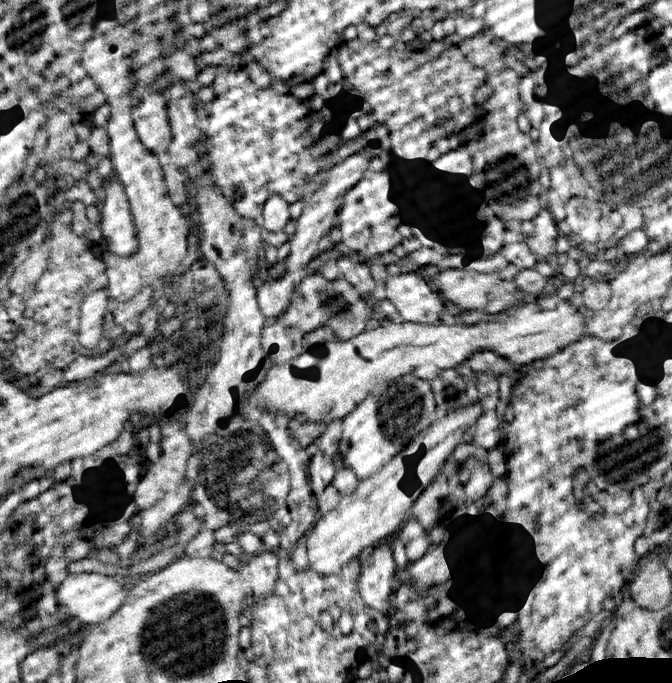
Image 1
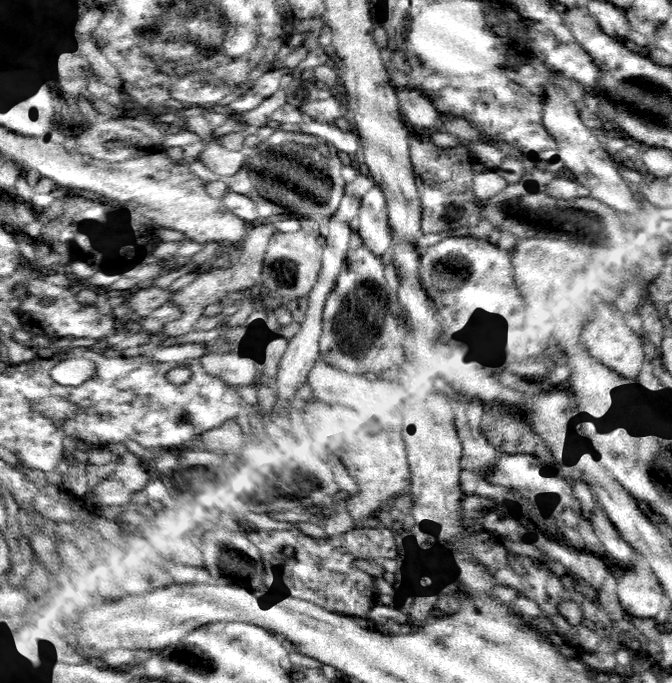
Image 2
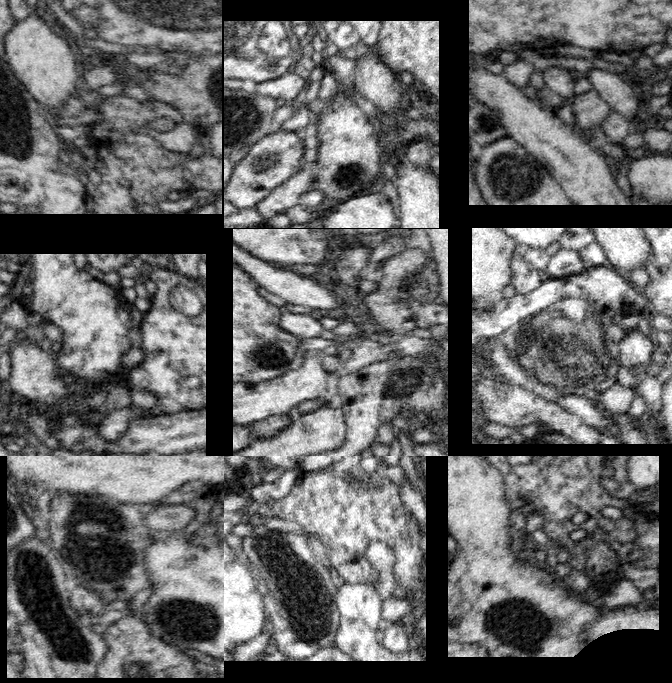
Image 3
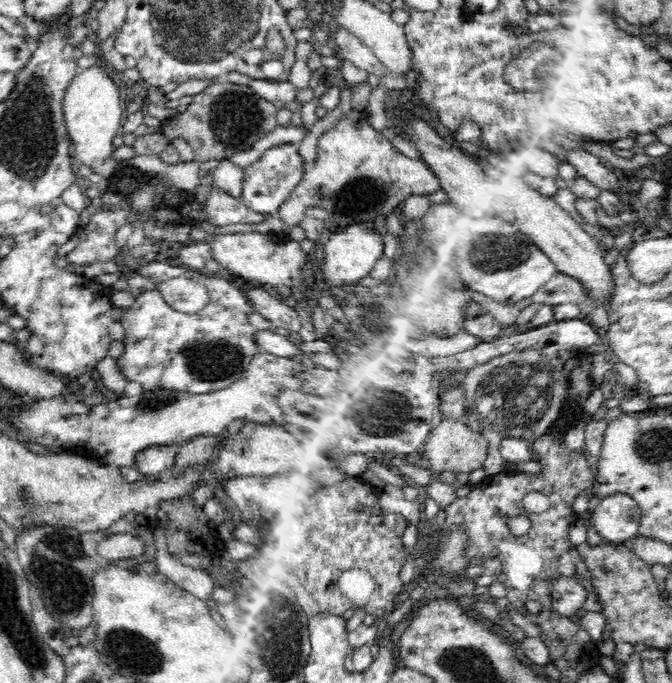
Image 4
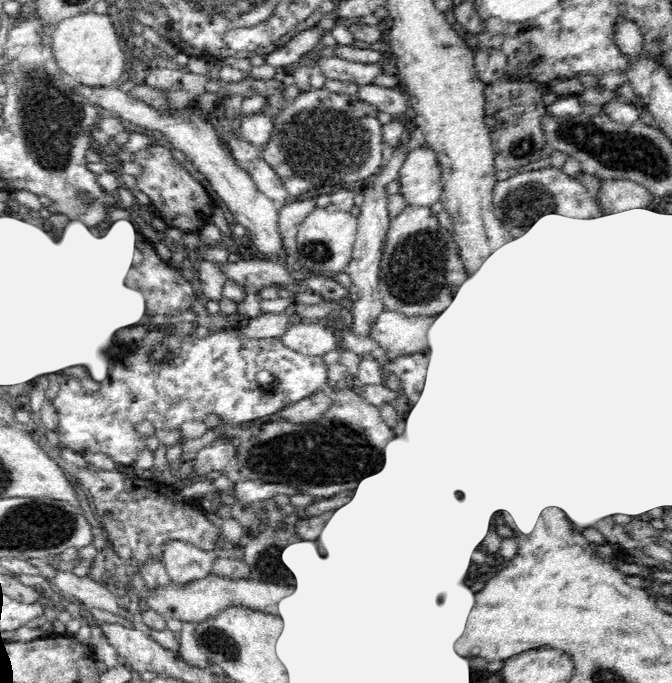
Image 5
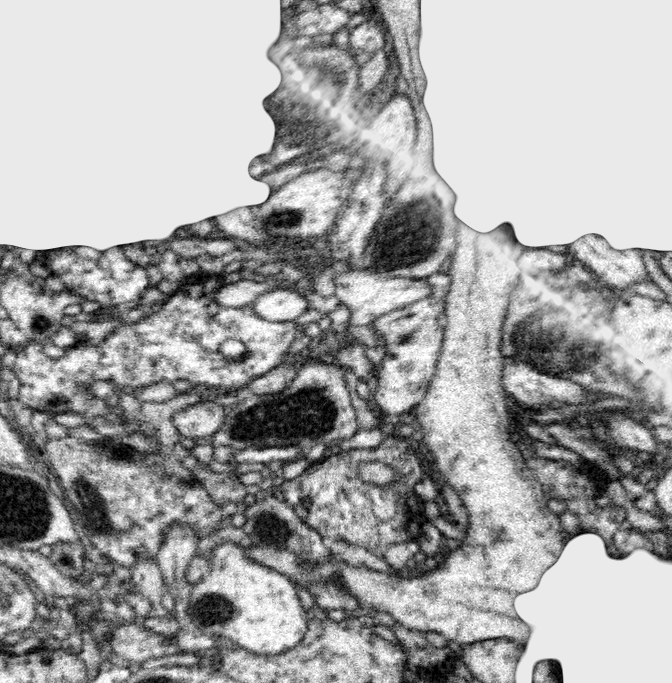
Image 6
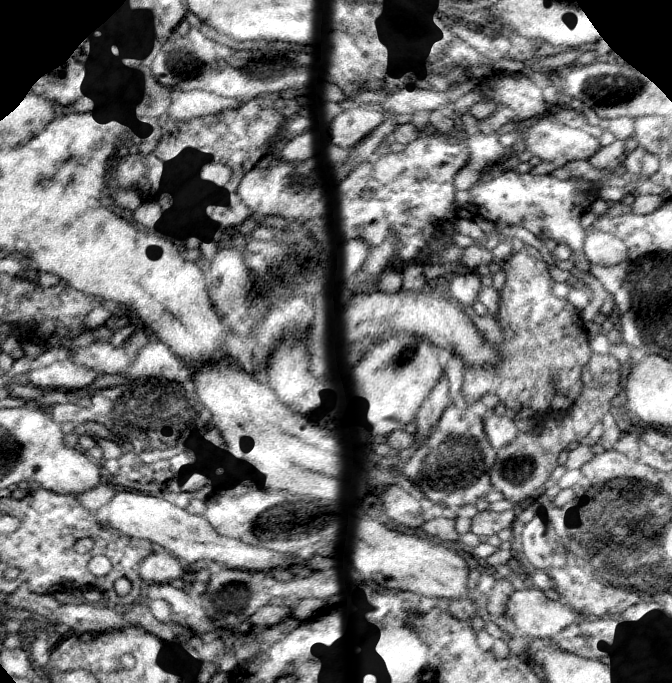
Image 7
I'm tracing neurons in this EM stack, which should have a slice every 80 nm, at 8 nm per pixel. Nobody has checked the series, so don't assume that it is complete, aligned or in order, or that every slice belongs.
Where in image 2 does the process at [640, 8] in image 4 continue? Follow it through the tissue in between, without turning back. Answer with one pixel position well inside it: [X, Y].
[652, 8]

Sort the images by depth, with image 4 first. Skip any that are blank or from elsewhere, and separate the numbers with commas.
4, 3, 1, 7, 6, 5, 2

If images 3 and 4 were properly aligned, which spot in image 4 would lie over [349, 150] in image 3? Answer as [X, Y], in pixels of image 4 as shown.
[355, 174]

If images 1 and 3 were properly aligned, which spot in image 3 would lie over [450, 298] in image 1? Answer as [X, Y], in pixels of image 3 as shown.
[358, 176]

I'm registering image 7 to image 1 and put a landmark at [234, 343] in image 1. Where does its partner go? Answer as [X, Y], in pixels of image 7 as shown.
[265, 332]

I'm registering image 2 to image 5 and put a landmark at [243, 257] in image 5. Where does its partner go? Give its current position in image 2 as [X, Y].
[196, 276]

